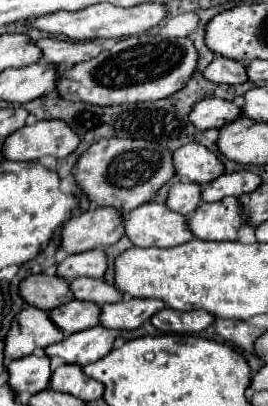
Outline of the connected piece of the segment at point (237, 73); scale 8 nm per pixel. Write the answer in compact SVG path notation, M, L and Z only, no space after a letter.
M215 56L213 62L203 70L203 78L213 84L243 84L247 82L245 64L227 60L223 56Z

